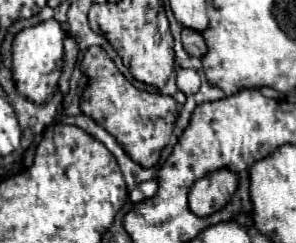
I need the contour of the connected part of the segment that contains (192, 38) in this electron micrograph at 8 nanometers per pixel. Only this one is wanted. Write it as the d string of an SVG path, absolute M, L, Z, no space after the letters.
M182 29L182 43L184 43L184 49L186 49L186 53L190 57L202 59L206 55L206 51L208 51L202 35L192 31L192 29Z

